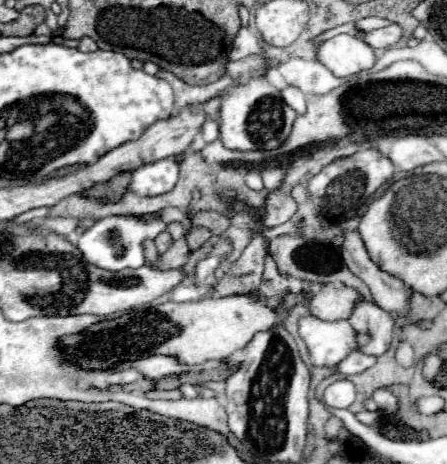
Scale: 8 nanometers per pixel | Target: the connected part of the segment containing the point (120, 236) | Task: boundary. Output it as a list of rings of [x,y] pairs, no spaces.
[[[106,216],[98,222],[94,222],[88,230],[84,230],[78,236],[78,248],[86,262],[104,268],[104,270],[124,270],[124,268],[140,268],[146,264],[146,254],[144,254],[144,242],[154,240],[160,232],[166,230],[166,222],[156,218],[156,220],[146,220],[144,216]]]

